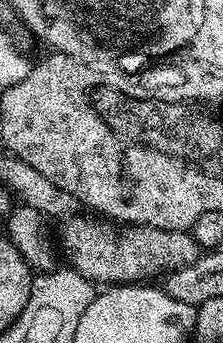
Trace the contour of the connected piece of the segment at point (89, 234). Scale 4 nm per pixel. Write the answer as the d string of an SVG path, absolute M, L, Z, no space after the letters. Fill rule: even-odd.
M81 214L70 216L64 222L61 249L70 261L70 268L97 285L133 285L148 280L145 279L148 275L178 272L193 263L201 253L190 232L130 224L117 235L114 224L101 219L86 219Z

